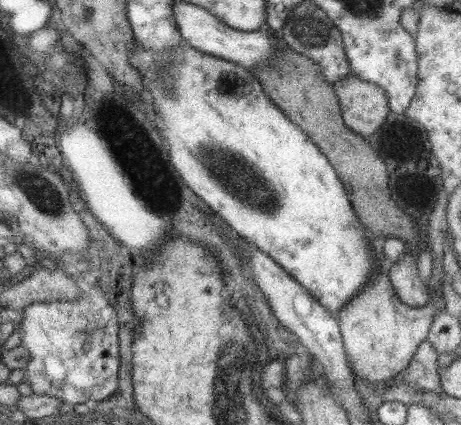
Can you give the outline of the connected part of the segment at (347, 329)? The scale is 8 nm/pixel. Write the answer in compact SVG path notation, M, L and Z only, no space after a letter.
M373 247L371 249L375 255L375 272L371 278L367 278L367 284L355 296L351 296L345 306L341 306L335 317L339 321L342 345L349 358L352 374L365 380L362 384L373 389L386 384L401 371L406 371L413 352L427 338L431 318L439 310L445 310L445 301L440 295L417 309L403 304L393 292L388 272L382 264L383 256L378 255Z

